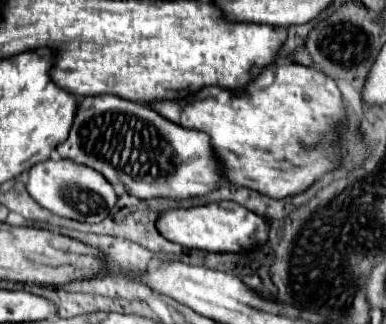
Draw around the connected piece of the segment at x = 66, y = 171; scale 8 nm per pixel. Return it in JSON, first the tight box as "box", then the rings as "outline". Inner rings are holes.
{"box":[26,159,118,223],"outline":[[[48,159],[36,163],[28,171],[26,189],[34,197],[34,201],[38,201],[44,209],[52,211],[54,215],[76,219],[82,223],[100,223],[102,219],[106,219],[106,215],[118,201],[114,187],[102,177],[102,173],[86,165],[78,165],[70,159]]]}

